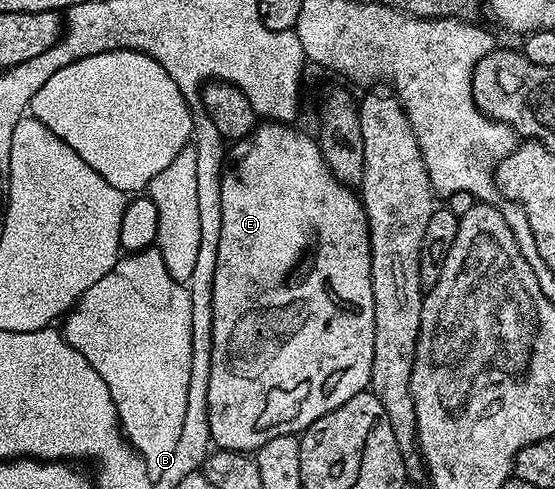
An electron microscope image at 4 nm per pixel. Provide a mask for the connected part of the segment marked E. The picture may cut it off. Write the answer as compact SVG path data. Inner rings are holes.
M267 121L256 124L254 131L244 137L243 140L234 142L229 149L229 164L224 168L219 178L219 206L221 207L221 227L219 228L219 242L217 243L217 259L213 271L213 283L211 284L211 336L209 338L209 387L207 395L207 414L209 415L209 431L211 441L219 449L234 449L237 453L250 454L257 451L269 439L277 439L281 435L299 435L317 419L321 419L323 413L333 411L341 407L353 395L364 392L371 383L371 368L373 367L373 335L375 334L375 312L373 311L373 287L371 286L371 244L369 243L369 227L367 226L367 212L363 210L363 202L357 196L354 188L347 188L334 177L333 171L326 165L319 142L314 136L306 137L303 133L291 129L290 124L277 121Z

